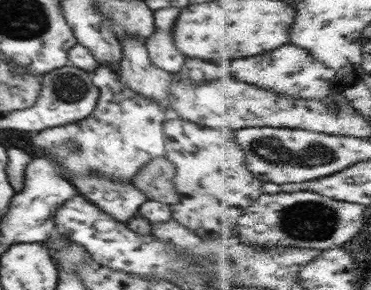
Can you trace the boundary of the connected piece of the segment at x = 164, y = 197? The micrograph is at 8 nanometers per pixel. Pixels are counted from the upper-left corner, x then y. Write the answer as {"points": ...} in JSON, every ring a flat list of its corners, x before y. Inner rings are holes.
{"points":[[163,156,148,161,132,179,132,184,145,194,148,200,167,205,180,203,173,186,175,166]]}

